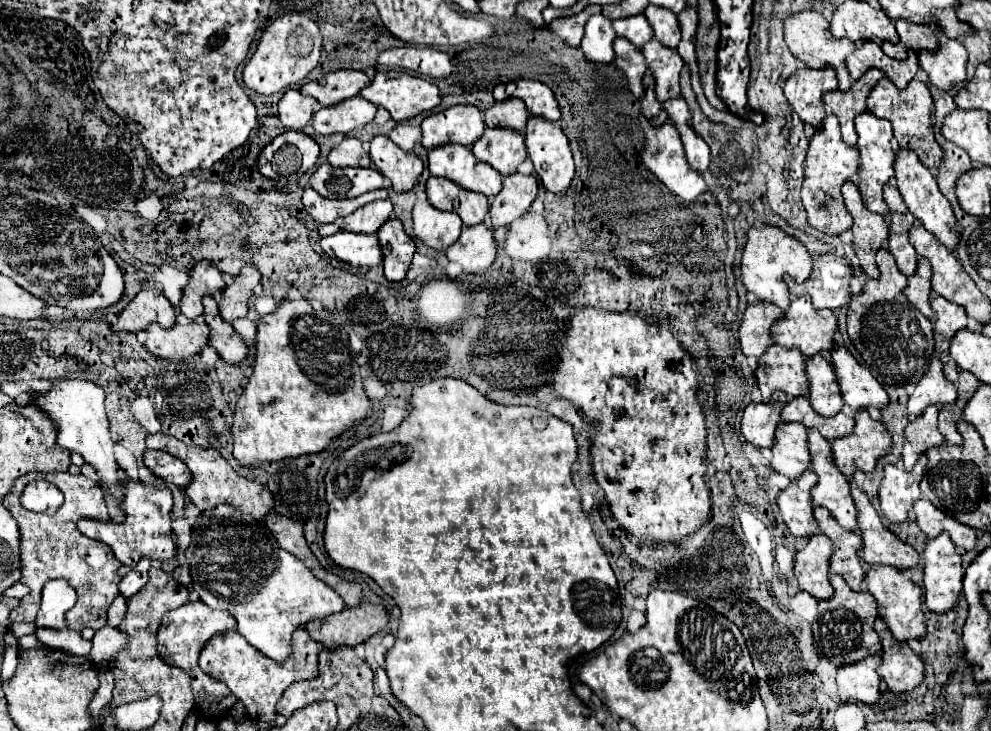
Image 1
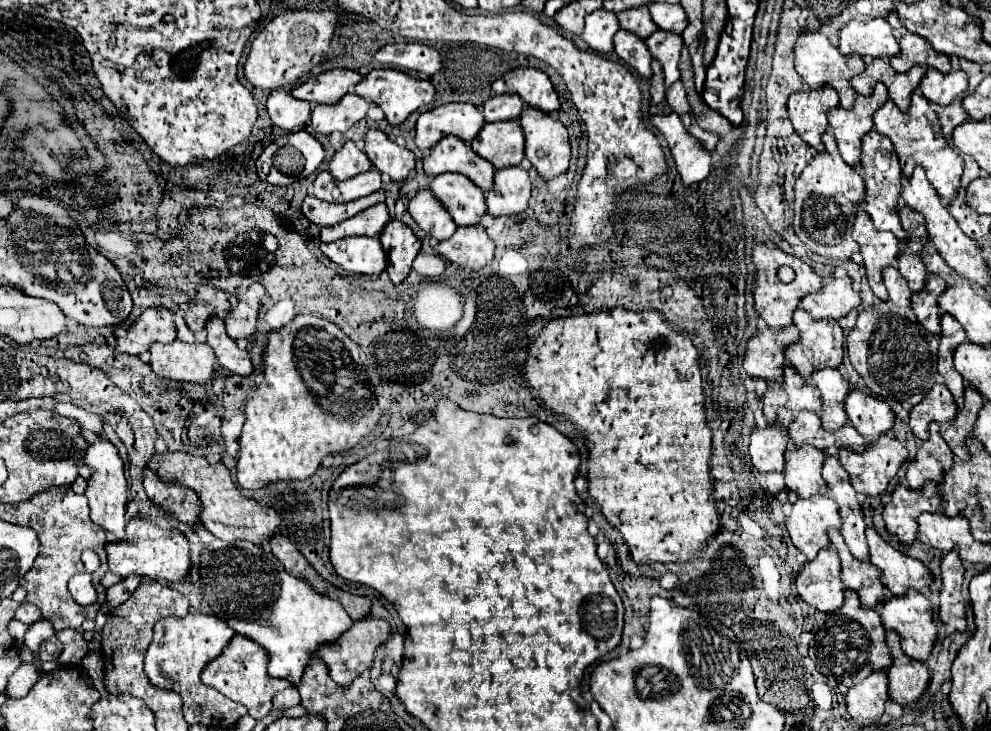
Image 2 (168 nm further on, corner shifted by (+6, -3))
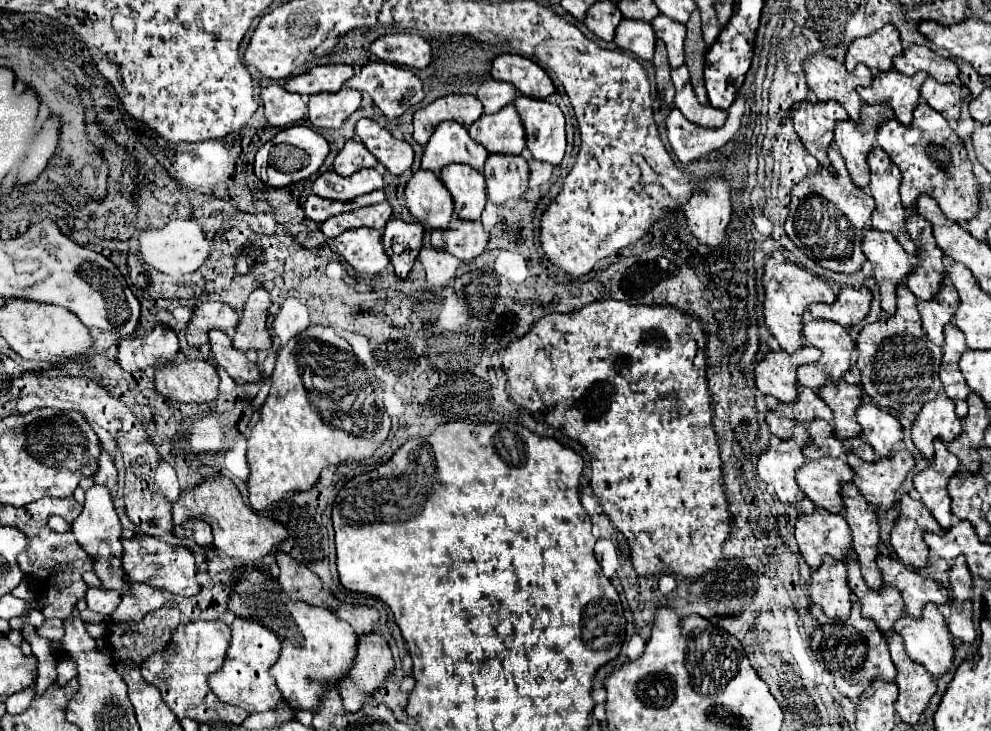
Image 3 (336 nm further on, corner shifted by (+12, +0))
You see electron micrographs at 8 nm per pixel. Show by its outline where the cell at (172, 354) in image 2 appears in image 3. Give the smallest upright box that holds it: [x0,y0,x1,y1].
[156,360,220,404]

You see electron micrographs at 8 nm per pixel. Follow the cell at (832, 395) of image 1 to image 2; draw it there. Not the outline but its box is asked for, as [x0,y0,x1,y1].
[810,369,850,431]

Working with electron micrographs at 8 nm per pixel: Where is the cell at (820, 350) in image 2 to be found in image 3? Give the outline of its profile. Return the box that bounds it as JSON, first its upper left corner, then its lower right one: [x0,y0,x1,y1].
[798,320,856,390]

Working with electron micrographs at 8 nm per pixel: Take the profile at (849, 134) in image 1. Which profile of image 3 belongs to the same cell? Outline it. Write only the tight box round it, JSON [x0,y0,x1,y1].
[834,104,894,188]

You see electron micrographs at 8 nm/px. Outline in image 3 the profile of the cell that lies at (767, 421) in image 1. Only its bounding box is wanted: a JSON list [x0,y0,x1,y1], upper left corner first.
[758,424,812,506]

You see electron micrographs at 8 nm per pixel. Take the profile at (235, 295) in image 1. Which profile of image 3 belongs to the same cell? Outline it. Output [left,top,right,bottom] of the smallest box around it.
[232,288,272,350]

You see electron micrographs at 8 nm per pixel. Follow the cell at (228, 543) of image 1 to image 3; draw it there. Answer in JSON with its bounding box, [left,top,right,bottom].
[228,570,358,712]

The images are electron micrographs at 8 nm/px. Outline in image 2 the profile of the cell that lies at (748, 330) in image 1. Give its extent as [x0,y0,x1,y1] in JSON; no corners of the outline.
[744,325,798,381]

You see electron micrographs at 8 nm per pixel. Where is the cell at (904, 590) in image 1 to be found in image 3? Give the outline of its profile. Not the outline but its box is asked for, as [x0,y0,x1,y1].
[894,604,954,678]

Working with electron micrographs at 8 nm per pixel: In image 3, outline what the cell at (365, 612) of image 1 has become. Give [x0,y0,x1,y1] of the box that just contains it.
[338,634,394,712]

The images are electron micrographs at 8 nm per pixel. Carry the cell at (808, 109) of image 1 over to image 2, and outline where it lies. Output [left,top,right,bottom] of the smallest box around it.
[788,87,838,151]

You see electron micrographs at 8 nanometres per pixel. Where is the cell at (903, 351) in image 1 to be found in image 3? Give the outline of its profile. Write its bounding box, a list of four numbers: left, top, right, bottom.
[856,284,942,420]

